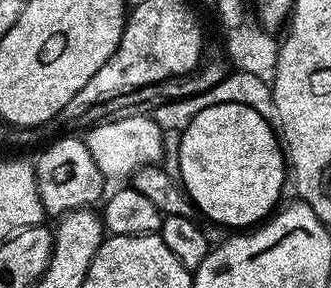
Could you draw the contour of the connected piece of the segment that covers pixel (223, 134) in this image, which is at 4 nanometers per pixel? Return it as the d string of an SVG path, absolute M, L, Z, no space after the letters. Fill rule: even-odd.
M235 102L234 104L214 104L202 108L202 112L198 112L198 116L194 116L194 120L190 120L190 124L179 135L180 138L180 174L179 181L182 183L182 189L191 199L193 207L197 211L200 210L212 222L217 222L220 226L236 226L232 228L252 228L257 224L263 223L277 209L276 201L280 198L280 193L284 190L284 182L286 186L286 159L282 149L281 139L278 137L277 131L274 129L273 123L269 119L258 116L258 112L254 112L254 108L246 108L246 104Z

